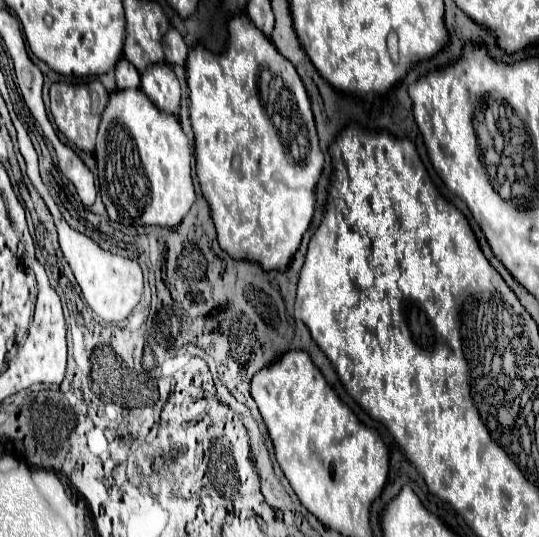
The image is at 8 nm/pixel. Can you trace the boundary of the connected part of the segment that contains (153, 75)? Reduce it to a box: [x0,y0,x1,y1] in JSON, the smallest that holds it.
[141,64,179,114]

